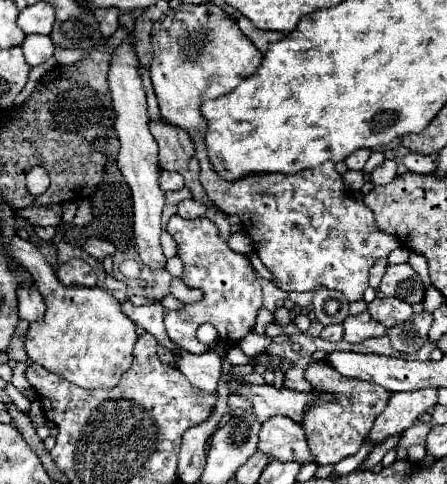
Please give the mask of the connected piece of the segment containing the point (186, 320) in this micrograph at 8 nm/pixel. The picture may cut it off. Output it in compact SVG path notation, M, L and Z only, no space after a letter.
M174 215L168 221L166 231L170 231L170 235L174 237L178 245L178 257L184 263L182 281L188 287L196 287L204 291L204 297L194 305L182 307L178 311L166 309L164 325L168 337L190 353L206 353L210 347L196 339L196 329L202 323L210 323L218 331L216 343L236 345L254 329L256 313L262 307L262 287L256 277L256 271L250 267L248 255L234 253L228 247L228 243L220 237L218 227L206 217L182 219Z

